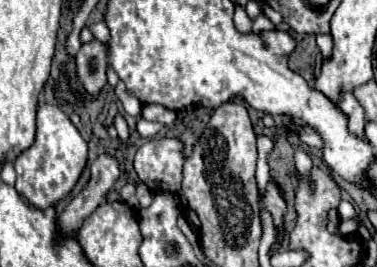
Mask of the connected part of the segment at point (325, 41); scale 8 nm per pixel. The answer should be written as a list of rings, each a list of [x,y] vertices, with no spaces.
[[[318,35],[318,37],[316,37],[316,41],[318,41],[318,47],[320,47],[322,59],[324,59],[324,61],[328,61],[328,59],[332,57],[332,47],[334,47],[332,37],[330,37],[330,35]]]

